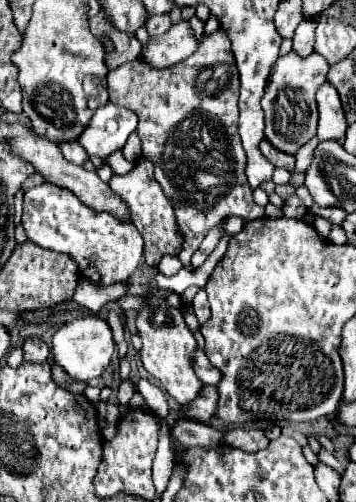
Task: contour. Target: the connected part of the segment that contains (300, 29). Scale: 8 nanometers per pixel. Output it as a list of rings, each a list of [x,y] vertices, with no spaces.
[[[312,17],[312,19],[304,19],[298,27],[296,27],[296,33],[292,37],[294,41],[294,51],[302,57],[308,57],[312,51],[314,51],[314,29],[316,29],[316,23],[318,19]]]

